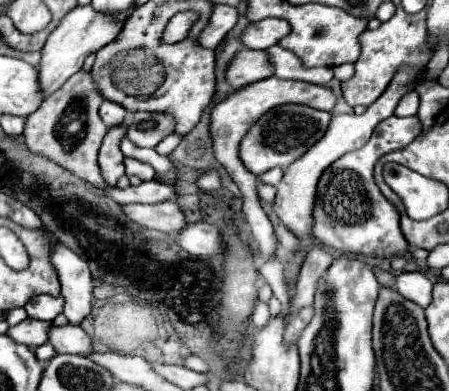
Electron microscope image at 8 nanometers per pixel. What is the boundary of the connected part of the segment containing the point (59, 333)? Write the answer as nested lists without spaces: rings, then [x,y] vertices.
[[[52,326],[50,328],[50,344],[56,348],[58,354],[78,354],[78,356],[90,356],[94,352],[92,338],[80,328],[80,326]]]

